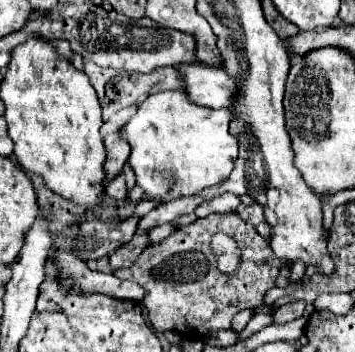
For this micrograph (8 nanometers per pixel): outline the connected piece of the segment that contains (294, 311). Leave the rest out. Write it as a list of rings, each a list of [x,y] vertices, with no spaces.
[[[293,301],[293,303],[279,307],[273,317],[275,317],[275,323],[285,323],[285,321],[293,321],[301,317],[303,311],[305,311],[305,301]]]

